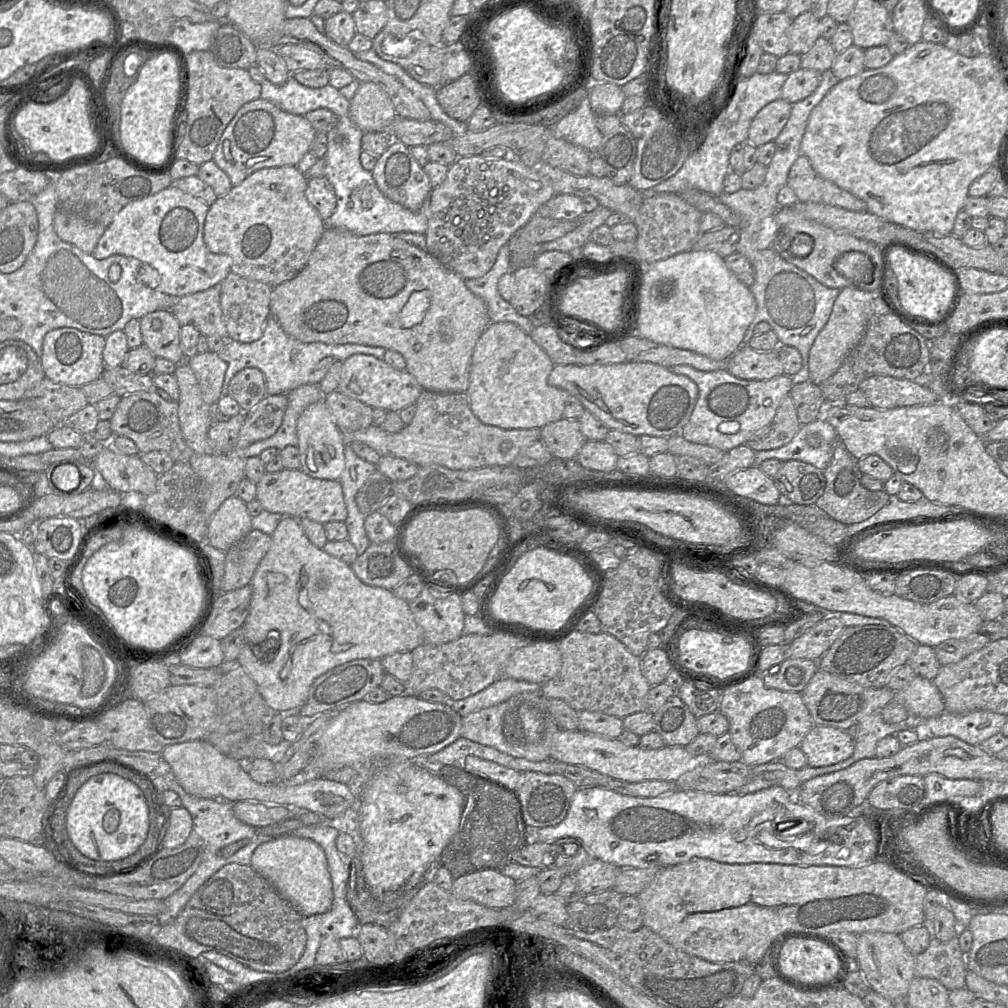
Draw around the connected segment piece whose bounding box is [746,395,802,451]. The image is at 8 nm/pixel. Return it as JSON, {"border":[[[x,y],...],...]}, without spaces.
{"border":[[[787,395],[782,399],[770,424],[756,432],[746,445],[753,451],[780,448],[793,439],[801,425],[793,400]]]}

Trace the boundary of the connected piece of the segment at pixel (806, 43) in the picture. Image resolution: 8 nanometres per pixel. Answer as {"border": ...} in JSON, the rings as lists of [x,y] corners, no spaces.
{"border":[[[806,11],[792,19],[789,30],[789,51],[797,55],[808,52],[820,36],[820,19]]]}

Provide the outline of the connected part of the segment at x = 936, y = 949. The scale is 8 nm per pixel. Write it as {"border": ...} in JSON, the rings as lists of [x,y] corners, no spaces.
{"border":[[[958,935],[946,942],[932,938],[927,949],[915,955],[915,977],[936,979],[949,991],[966,987],[967,971]]]}

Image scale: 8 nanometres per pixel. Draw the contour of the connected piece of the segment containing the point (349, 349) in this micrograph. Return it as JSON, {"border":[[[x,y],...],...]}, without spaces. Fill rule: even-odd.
{"border":[[[269,316],[264,325],[263,335],[260,339],[251,343],[241,343],[235,340],[226,340],[223,349],[217,353],[220,359],[222,359],[227,365],[222,386],[222,396],[229,395],[228,386],[230,380],[236,373],[238,373],[244,368],[258,368],[264,374],[266,381],[266,393],[268,396],[271,396],[278,394],[286,394],[299,386],[309,384],[309,375],[311,374],[312,370],[321,360],[326,357],[333,357],[336,361],[344,361],[350,356],[360,353],[372,355],[377,359],[383,359],[385,351],[386,349],[382,347],[371,347],[359,344],[332,345],[325,344],[322,342],[303,343],[285,333],[285,331],[281,328],[276,319],[272,316]]]}

